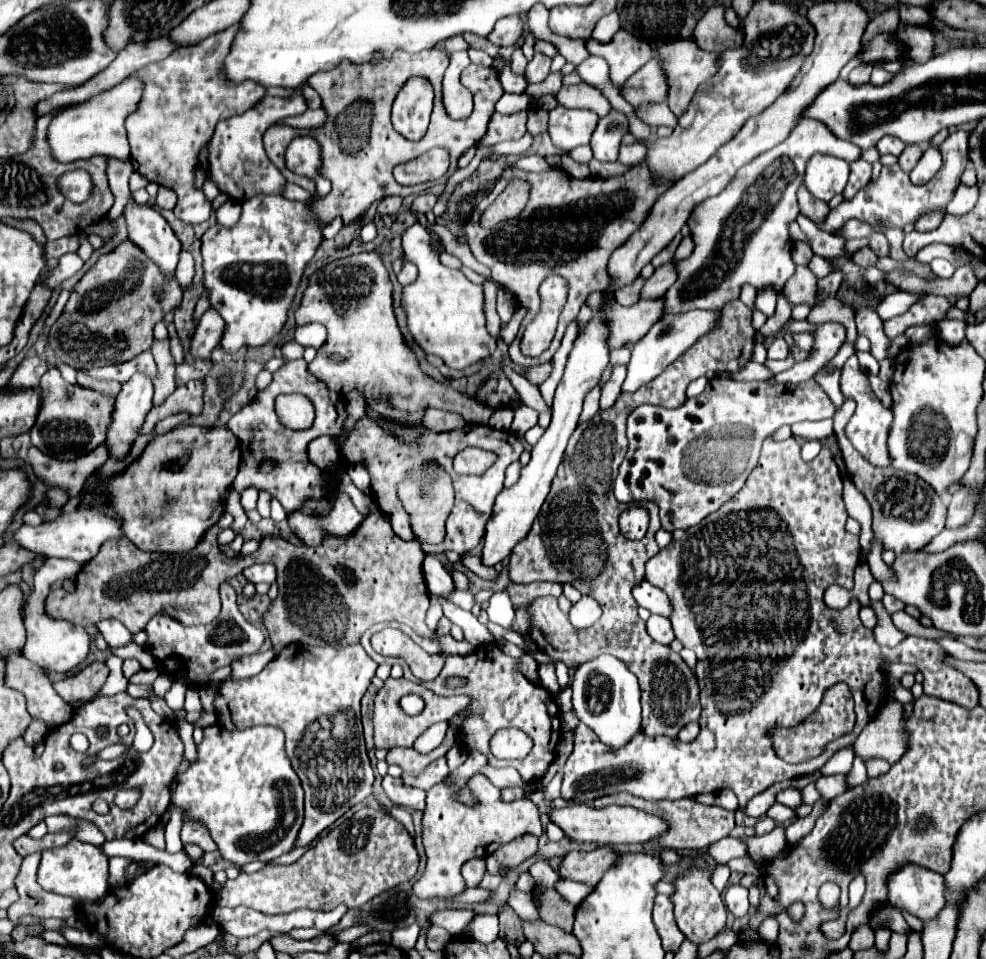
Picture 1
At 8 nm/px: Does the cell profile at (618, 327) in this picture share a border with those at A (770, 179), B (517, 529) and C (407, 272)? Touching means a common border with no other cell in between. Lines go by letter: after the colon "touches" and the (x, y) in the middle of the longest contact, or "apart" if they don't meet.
A: touches (663, 307)
B: touches (607, 329)
C: apart

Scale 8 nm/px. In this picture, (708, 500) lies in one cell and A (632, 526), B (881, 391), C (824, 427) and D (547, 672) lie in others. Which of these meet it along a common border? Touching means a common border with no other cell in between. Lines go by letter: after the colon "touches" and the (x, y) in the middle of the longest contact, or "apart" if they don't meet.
A: touches (635, 503)
B: apart
C: touches (811, 421)
D: apart

